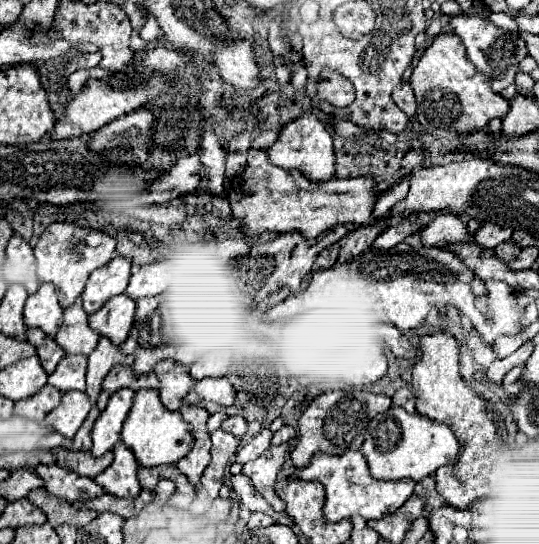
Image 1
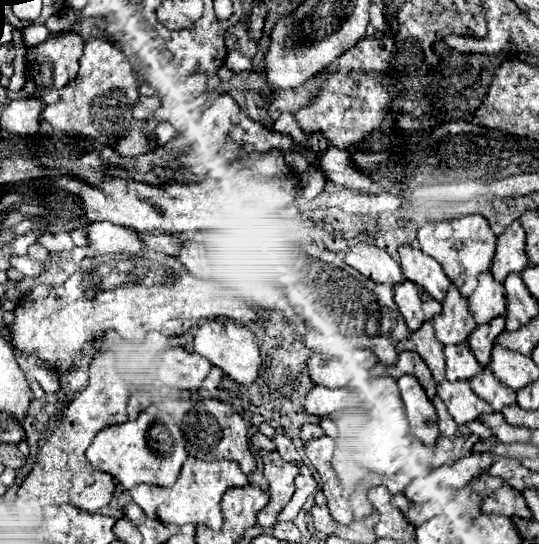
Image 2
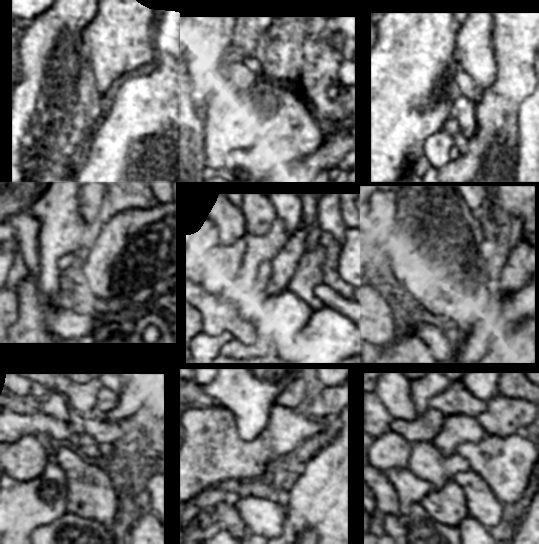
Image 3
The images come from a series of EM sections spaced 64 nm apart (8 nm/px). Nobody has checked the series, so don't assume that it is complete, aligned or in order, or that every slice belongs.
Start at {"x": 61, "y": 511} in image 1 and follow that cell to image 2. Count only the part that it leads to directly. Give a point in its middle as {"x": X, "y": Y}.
{"x": 468, "y": 501}

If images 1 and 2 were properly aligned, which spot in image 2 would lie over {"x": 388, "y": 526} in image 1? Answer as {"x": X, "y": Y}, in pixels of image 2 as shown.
{"x": 156, "y": 534}

